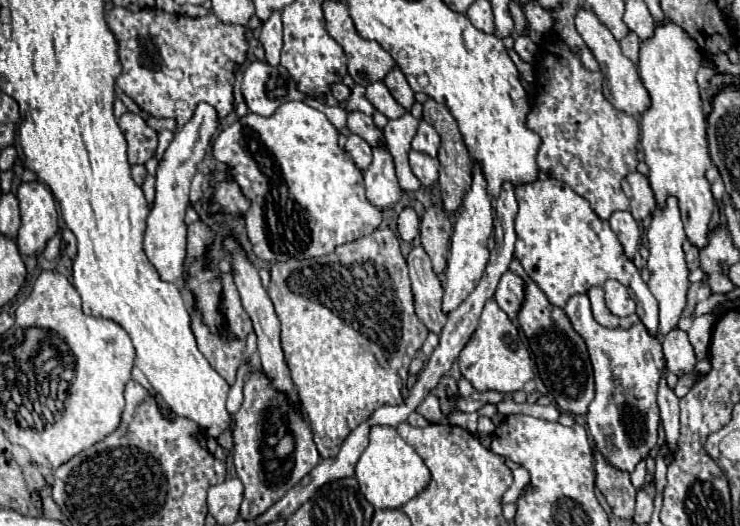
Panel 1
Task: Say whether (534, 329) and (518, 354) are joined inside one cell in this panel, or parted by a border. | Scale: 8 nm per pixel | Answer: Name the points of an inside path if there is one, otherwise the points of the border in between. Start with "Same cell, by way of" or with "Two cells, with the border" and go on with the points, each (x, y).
Two cells, with the border (516, 323), (519, 325), (519, 329), (527, 343), (527, 348), (534, 359), (537, 372)

